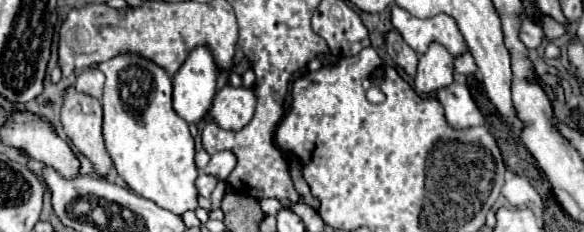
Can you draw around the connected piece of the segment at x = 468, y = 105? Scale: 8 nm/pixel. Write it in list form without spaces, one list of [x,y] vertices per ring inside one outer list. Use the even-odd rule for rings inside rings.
[[[453,81],[447,87],[441,87],[437,91],[437,99],[445,109],[445,117],[451,127],[463,129],[473,125],[483,125],[483,115],[479,107],[475,105],[467,85]]]

